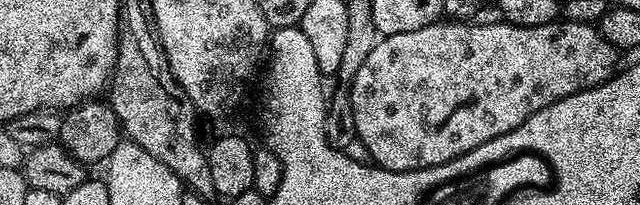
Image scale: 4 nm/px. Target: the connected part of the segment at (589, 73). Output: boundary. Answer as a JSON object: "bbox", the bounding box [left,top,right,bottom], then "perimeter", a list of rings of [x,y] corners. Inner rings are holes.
{"bbox":[350,21,618,171],"perimeter":[[[441,21],[439,23],[431,23],[426,25],[426,29],[414,29],[414,33],[398,33],[397,35],[385,35],[374,45],[374,49],[370,49],[370,53],[366,57],[366,61],[362,61],[362,65],[356,69],[355,75],[351,76],[352,83],[352,103],[350,102],[350,110],[354,117],[354,125],[356,126],[356,138],[359,146],[364,146],[368,150],[367,158],[371,160],[377,167],[384,167],[387,171],[421,171],[427,167],[437,167],[443,163],[454,161],[458,157],[462,157],[466,153],[470,153],[474,149],[478,149],[478,145],[486,145],[486,141],[490,141],[494,137],[502,137],[506,133],[510,133],[514,129],[518,129],[518,125],[522,125],[522,121],[526,121],[534,113],[538,113],[538,109],[546,109],[546,105],[554,105],[554,101],[562,101],[566,97],[570,97],[574,93],[582,93],[586,89],[594,89],[598,85],[602,85],[607,79],[611,79],[617,74],[616,58],[618,52],[614,45],[610,45],[610,41],[606,41],[606,37],[602,37],[599,26],[590,23],[574,23],[569,21],[557,21],[550,25],[538,25],[537,27],[518,27],[511,22],[508,23],[484,23],[481,27],[463,27],[460,23],[448,23],[449,21]]]}

